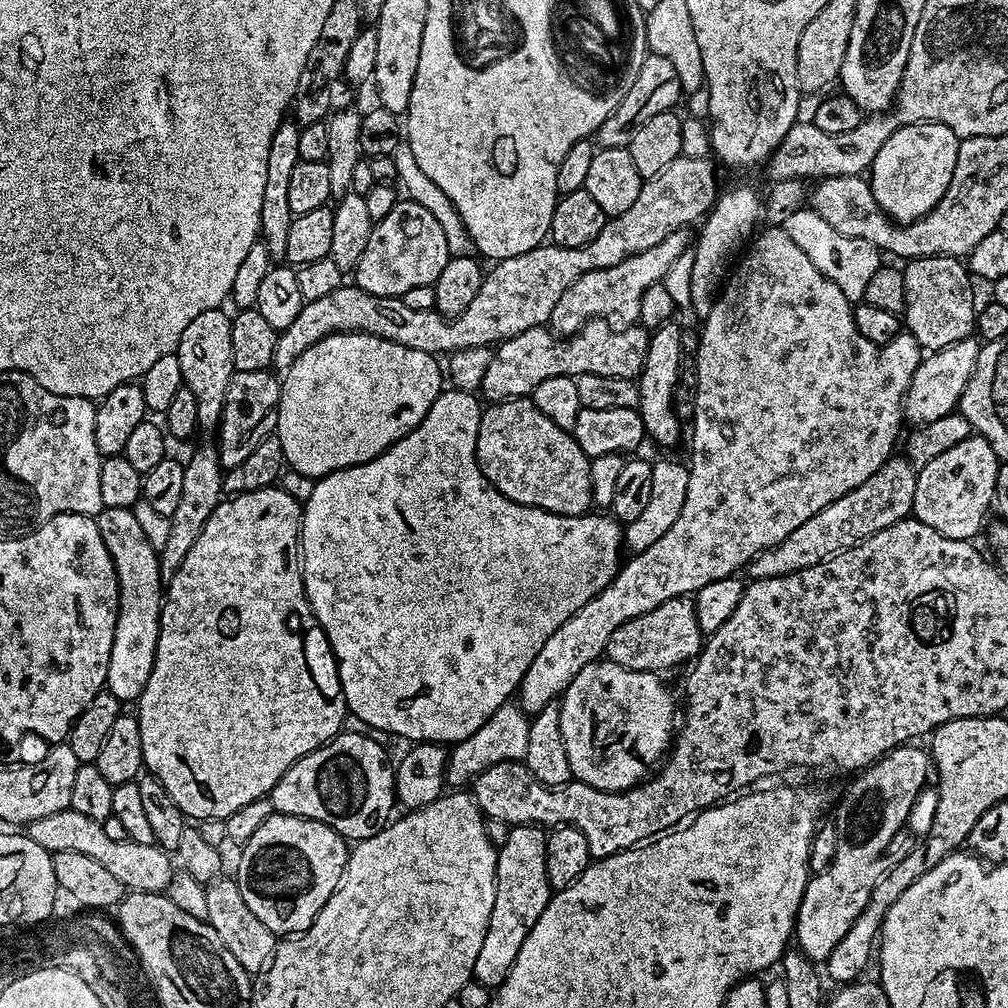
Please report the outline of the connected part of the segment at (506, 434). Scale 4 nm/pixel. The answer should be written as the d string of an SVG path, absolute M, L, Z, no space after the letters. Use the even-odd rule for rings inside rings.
M530 398L498 400L489 403L480 413L480 424L474 430L476 461L489 484L502 495L519 504L531 504L563 516L583 516L593 507L590 495L591 459L578 446L571 431L550 422Z

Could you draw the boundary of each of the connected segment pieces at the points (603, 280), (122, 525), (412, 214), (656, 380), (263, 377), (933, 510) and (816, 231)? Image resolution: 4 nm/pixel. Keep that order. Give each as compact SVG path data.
M680 228L674 234L662 238L658 246L650 246L650 250L642 250L616 266L590 270L582 274L558 298L552 311L550 327L553 332L567 338L580 329L587 320L597 318L613 318L612 316L639 317L642 294L650 286L661 283L667 272L674 266L679 256L690 248L688 228Z
M104 508L94 518L106 542L106 550L116 567L118 585L118 611L114 646L110 650L107 691L122 702L135 701L138 696L136 664L150 666L156 657L160 633L162 585L160 582L160 557L139 526L135 514L127 508Z
M400 198L384 218L373 223L366 250L362 250L354 269L354 283L370 294L404 298L415 287L435 285L449 258L446 234L438 226L438 218L426 206Z
M676 322L663 324L648 336L648 347L642 356L644 369L638 375L640 386L639 413L644 431L656 444L672 448L680 440L681 417L676 414L676 383L680 380L680 358L685 355L679 337L681 325Z
M272 370L233 371L230 386L226 390L224 412L220 416L218 429L221 469L227 470L238 466L240 457L246 455L275 425L276 407L280 404L281 383L281 377Z
M979 434L968 436L950 446L950 450L942 450L942 454L930 458L916 473L912 516L946 538L975 541L989 519L988 508L990 512L996 499L996 479L1001 463L990 442Z
M811 210L791 214L783 228L786 234L790 234L790 238L794 238L794 242L798 242L798 246L802 246L806 258L810 258L814 266L818 266L823 276L833 280L848 300L863 301L870 278L874 278L876 271L882 267L882 256L876 247L864 240L838 234L838 230L830 226L830 222L826 222L817 212Z

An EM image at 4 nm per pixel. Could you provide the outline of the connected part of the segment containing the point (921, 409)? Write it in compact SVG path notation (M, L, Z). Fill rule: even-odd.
M969 338L954 346L946 346L937 352L929 352L923 357L914 370L914 378L910 378L910 386L904 395L903 415L913 420L913 425L923 426L930 422L938 422L940 412L948 416L957 411L960 398L970 382L970 374L974 370L974 362L978 362L980 344Z

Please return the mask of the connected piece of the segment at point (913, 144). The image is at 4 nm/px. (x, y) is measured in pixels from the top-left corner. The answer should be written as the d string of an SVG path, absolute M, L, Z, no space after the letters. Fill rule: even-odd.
M927 122L907 124L890 134L870 169L872 193L881 210L904 224L925 216L950 186L960 142L961 137L956 136L950 126Z

